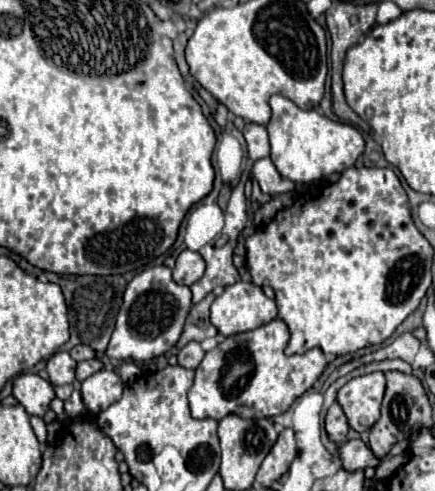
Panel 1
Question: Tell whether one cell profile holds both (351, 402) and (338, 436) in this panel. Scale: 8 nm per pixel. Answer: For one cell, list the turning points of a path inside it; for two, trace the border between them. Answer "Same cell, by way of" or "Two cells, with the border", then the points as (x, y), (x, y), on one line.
Two cells, with the border (337, 401), (338, 404), (340, 404), (340, 406), (342, 407), (342, 410), (344, 411), (346, 418), (348, 418), (348, 424), (350, 425), (350, 429)

